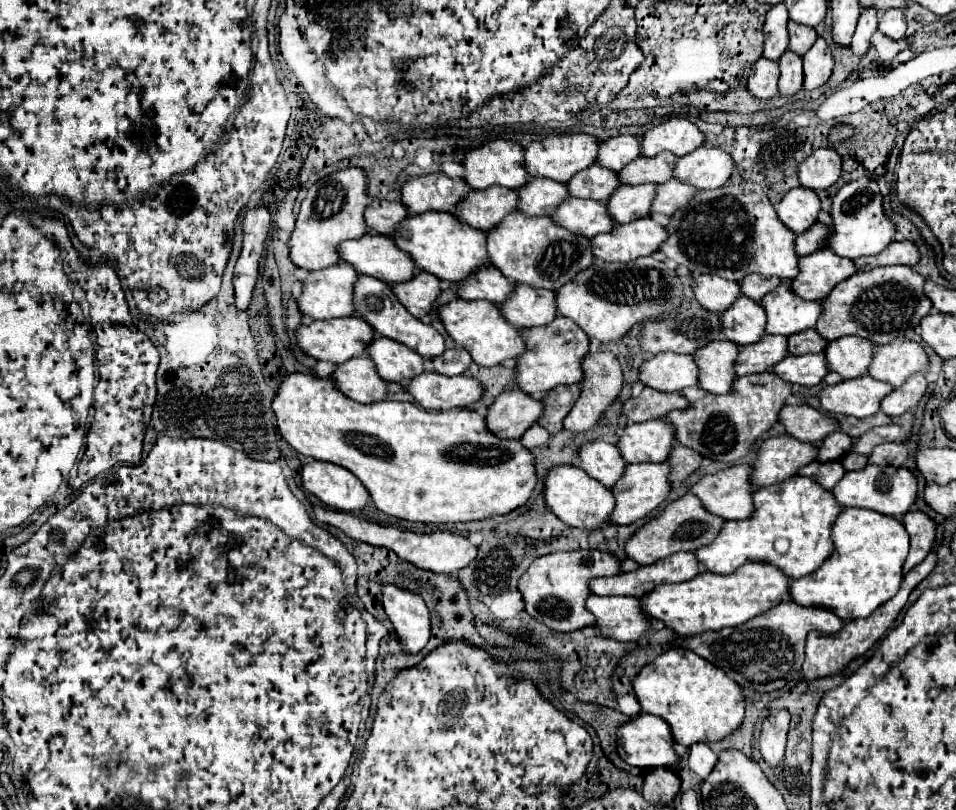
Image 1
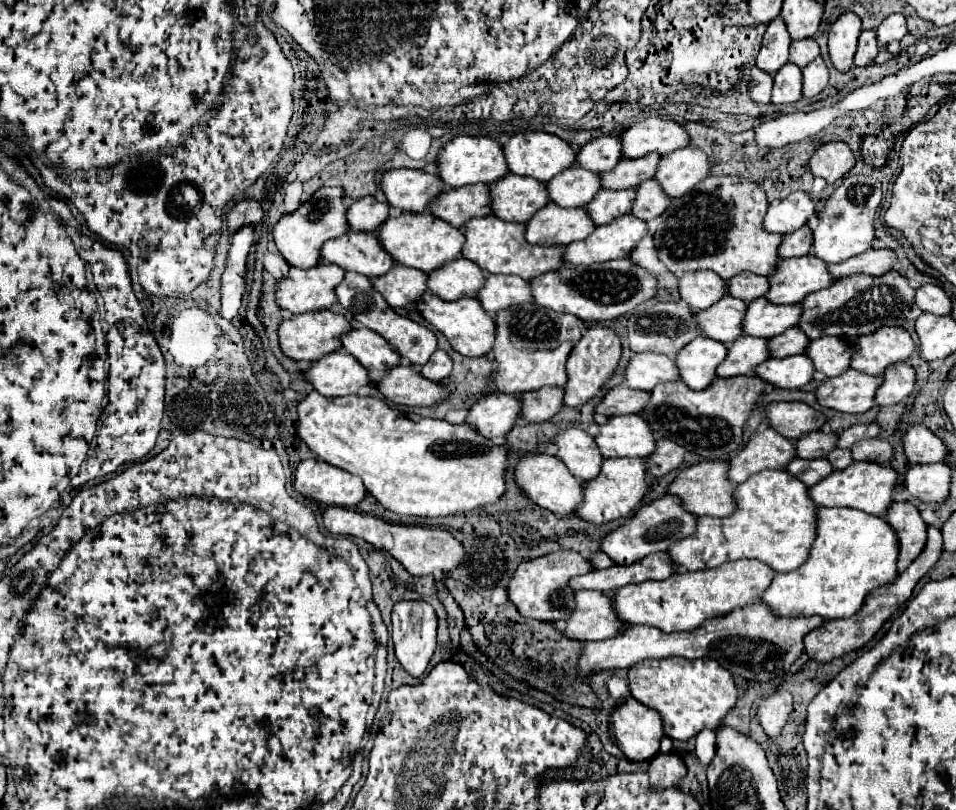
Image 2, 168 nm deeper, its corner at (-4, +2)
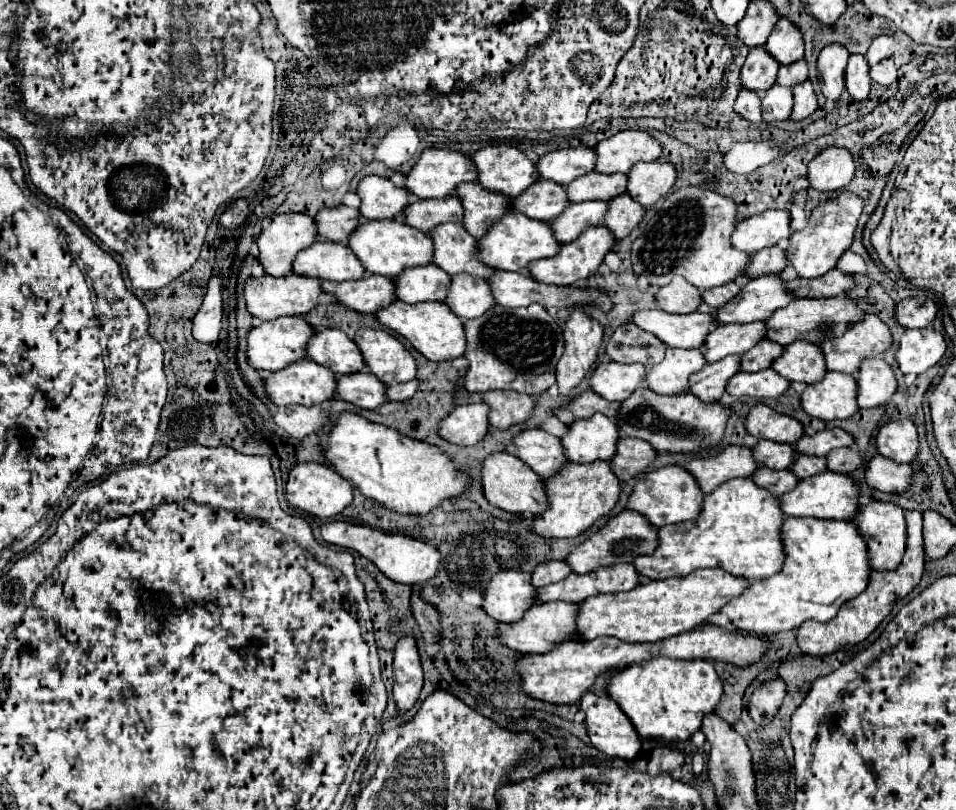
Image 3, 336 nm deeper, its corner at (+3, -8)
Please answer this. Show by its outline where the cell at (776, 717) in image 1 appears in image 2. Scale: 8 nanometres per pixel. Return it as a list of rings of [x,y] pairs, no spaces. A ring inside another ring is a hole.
[[[776,691],[774,695],[766,697],[758,707],[758,721],[764,727],[768,737],[780,735],[788,715],[792,711],[792,695],[788,691]]]

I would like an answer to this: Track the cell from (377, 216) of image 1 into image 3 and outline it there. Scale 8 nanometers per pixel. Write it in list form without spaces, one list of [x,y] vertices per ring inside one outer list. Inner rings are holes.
[[[337,205],[331,209],[321,209],[319,215],[315,217],[315,221],[319,227],[321,239],[347,243],[351,233],[361,223],[361,213],[359,213],[359,209],[353,209],[347,205]]]

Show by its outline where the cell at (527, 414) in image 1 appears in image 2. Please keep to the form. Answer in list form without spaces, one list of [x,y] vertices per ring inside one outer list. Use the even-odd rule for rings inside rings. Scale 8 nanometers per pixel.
[[[488,393],[480,397],[472,409],[468,409],[466,423],[472,423],[472,427],[486,439],[502,439],[514,425],[514,421],[520,415],[520,401],[514,395],[504,395],[504,393]]]

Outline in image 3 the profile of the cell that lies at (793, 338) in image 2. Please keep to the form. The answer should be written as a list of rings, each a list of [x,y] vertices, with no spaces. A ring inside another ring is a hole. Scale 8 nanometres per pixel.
[[[763,339],[761,343],[757,343],[757,347],[749,349],[745,355],[741,355],[741,369],[743,371],[761,371],[761,369],[769,369],[771,363],[781,355],[783,345],[771,341],[771,339]]]

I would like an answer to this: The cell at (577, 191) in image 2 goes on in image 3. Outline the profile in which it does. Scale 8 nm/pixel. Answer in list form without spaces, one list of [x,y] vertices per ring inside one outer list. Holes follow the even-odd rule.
[[[539,179],[535,187],[527,189],[517,199],[511,199],[511,205],[515,211],[539,219],[539,221],[551,221],[563,213],[563,209],[569,207],[569,197],[563,185]]]

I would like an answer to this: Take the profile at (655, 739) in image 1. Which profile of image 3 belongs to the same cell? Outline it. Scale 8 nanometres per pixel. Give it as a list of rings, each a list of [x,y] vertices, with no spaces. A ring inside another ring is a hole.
[[[587,691],[579,703],[579,709],[585,711],[585,723],[587,723],[587,735],[593,743],[593,747],[597,747],[601,753],[609,755],[609,757],[617,757],[617,759],[625,759],[625,761],[633,761],[637,759],[637,755],[641,753],[641,737],[635,731],[633,723],[627,719],[627,715],[621,711],[621,707],[607,695],[595,695],[591,691]]]

